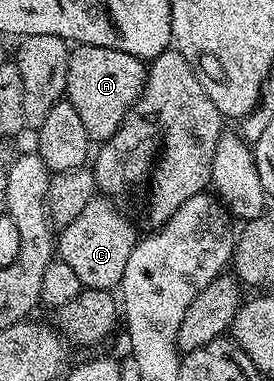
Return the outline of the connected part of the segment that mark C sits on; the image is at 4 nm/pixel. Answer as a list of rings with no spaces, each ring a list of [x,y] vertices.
[[[100,194],[94,195],[93,200],[83,206],[79,218],[60,229],[56,237],[56,255],[67,262],[71,270],[75,270],[75,275],[85,288],[113,290],[120,285],[127,258],[131,258],[131,250],[139,239],[138,233],[133,233],[134,221],[120,211],[124,212],[114,201]]]

